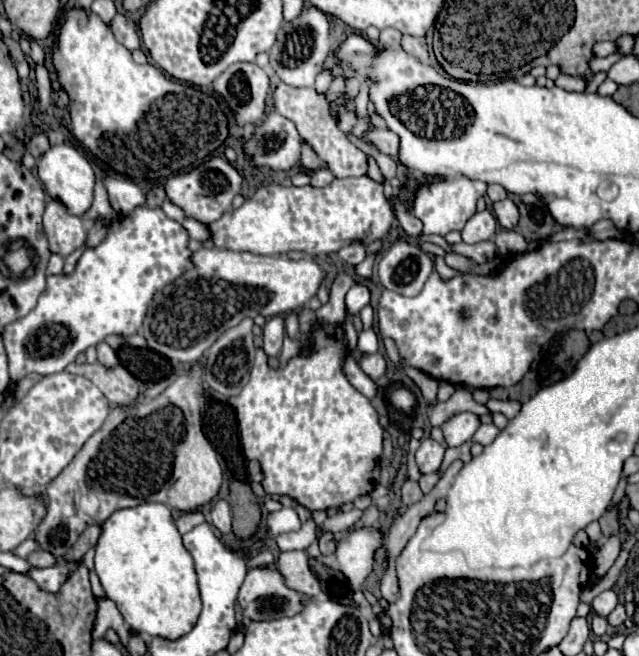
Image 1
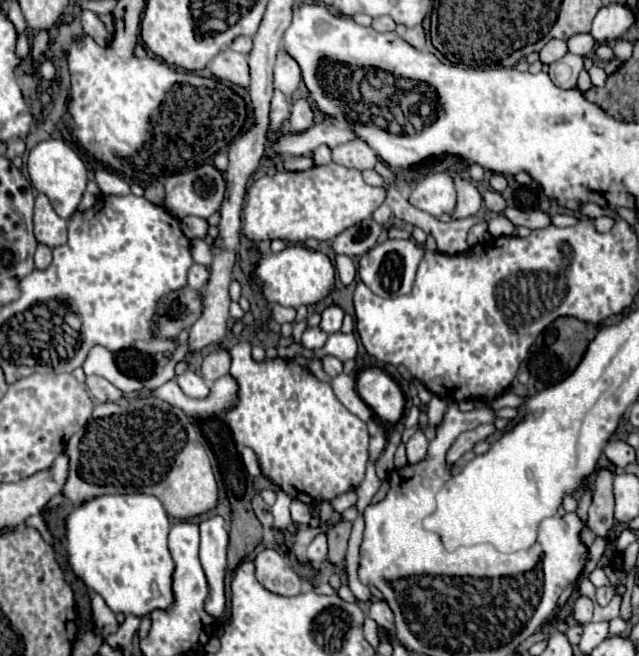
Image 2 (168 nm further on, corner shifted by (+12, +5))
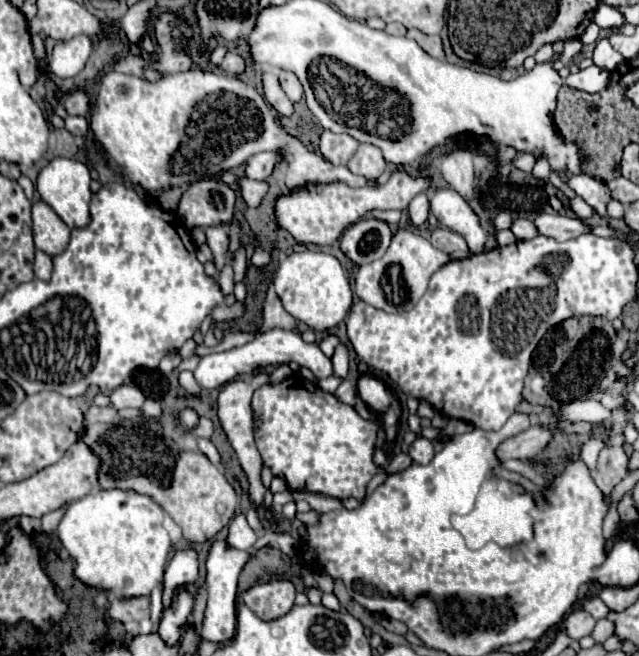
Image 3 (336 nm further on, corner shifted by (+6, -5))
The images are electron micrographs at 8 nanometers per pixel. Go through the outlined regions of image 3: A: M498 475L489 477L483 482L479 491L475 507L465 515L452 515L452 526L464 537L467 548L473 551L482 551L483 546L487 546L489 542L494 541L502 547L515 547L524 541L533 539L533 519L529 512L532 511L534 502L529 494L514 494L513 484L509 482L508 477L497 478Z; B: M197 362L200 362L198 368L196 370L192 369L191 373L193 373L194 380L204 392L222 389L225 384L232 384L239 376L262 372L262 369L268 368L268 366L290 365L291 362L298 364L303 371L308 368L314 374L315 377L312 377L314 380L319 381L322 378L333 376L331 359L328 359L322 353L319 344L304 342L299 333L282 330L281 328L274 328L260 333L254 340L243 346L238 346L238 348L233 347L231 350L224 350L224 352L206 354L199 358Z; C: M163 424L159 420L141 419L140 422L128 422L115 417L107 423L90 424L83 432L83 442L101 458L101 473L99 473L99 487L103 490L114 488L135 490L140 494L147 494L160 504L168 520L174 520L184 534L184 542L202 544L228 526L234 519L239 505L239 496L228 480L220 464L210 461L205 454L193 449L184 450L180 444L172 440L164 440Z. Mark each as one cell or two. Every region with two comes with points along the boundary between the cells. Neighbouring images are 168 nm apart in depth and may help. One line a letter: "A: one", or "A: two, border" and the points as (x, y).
A: one
B: one
C: one

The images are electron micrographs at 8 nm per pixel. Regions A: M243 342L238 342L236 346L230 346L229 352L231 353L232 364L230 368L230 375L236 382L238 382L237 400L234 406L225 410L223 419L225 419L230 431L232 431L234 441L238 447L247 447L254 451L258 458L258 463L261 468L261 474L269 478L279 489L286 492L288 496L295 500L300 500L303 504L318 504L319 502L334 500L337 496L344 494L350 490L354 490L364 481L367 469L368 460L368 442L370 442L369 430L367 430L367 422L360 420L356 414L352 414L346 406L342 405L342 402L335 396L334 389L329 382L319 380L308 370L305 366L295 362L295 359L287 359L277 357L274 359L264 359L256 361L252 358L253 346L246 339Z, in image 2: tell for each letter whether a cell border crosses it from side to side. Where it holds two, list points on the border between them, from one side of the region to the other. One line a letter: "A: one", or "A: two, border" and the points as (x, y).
A: one

